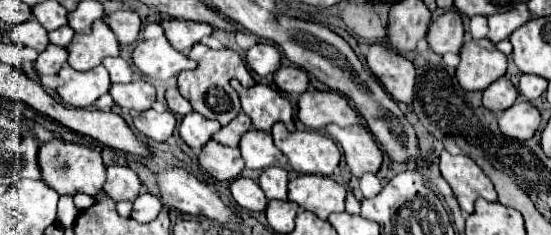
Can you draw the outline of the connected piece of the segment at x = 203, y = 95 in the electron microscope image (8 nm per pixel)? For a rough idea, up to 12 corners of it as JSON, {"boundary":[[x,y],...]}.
{"boundary":[[190,48],[194,70],[178,76],[192,108],[226,126],[242,106],[230,86],[254,86],[244,58],[228,48]]}

